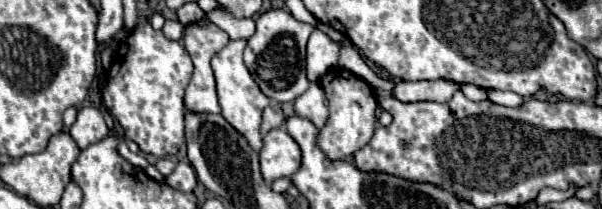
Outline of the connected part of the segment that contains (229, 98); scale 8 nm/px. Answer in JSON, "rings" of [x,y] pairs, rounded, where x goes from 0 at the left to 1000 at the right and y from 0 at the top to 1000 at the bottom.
{"rings":[[[404,187],[397,196],[380,196],[370,244],[364,244],[354,282],[350,282],[350,321],[357,340],[357,388],[360,388],[360,455],[364,455],[364,502],[367,502],[367,550],[414,675],[414,694],[424,722],[434,722],[437,665],[434,665],[434,560],[437,560],[437,522],[450,493],[447,464],[440,464],[440,445],[434,445],[430,407],[420,388],[414,330],[404,301],[404,234],[407,234]]]}

